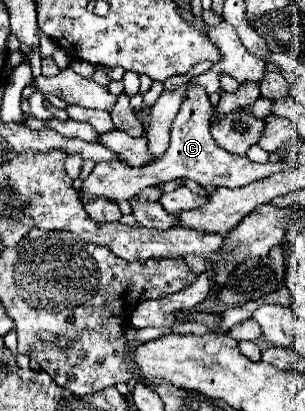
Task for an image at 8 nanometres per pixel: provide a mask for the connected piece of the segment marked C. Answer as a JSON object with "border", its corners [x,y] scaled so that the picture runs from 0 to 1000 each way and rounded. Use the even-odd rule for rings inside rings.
{"border":[[[646,204],[613,209],[613,229],[600,234],[593,263],[561,302],[561,350],[554,350],[548,370],[515,394],[495,394],[469,409],[430,409],[416,399],[403,404],[384,394],[364,394],[364,399],[331,394],[285,428],[285,438],[266,453],[266,467],[292,482],[344,477],[370,491],[397,491],[397,487],[436,482],[482,453],[508,453],[521,443],[554,443],[554,438],[580,438],[580,433],[620,433],[620,438],[652,443],[659,453],[784,457],[784,453],[823,448],[836,438],[856,438],[895,418],[948,409],[941,394],[934,399],[928,394],[843,399],[803,380],[770,380],[770,375],[718,360],[718,350],[705,350],[705,341],[685,321],[685,292],[698,277],[705,277],[705,258],[692,258],[672,214],[646,209]]]}

